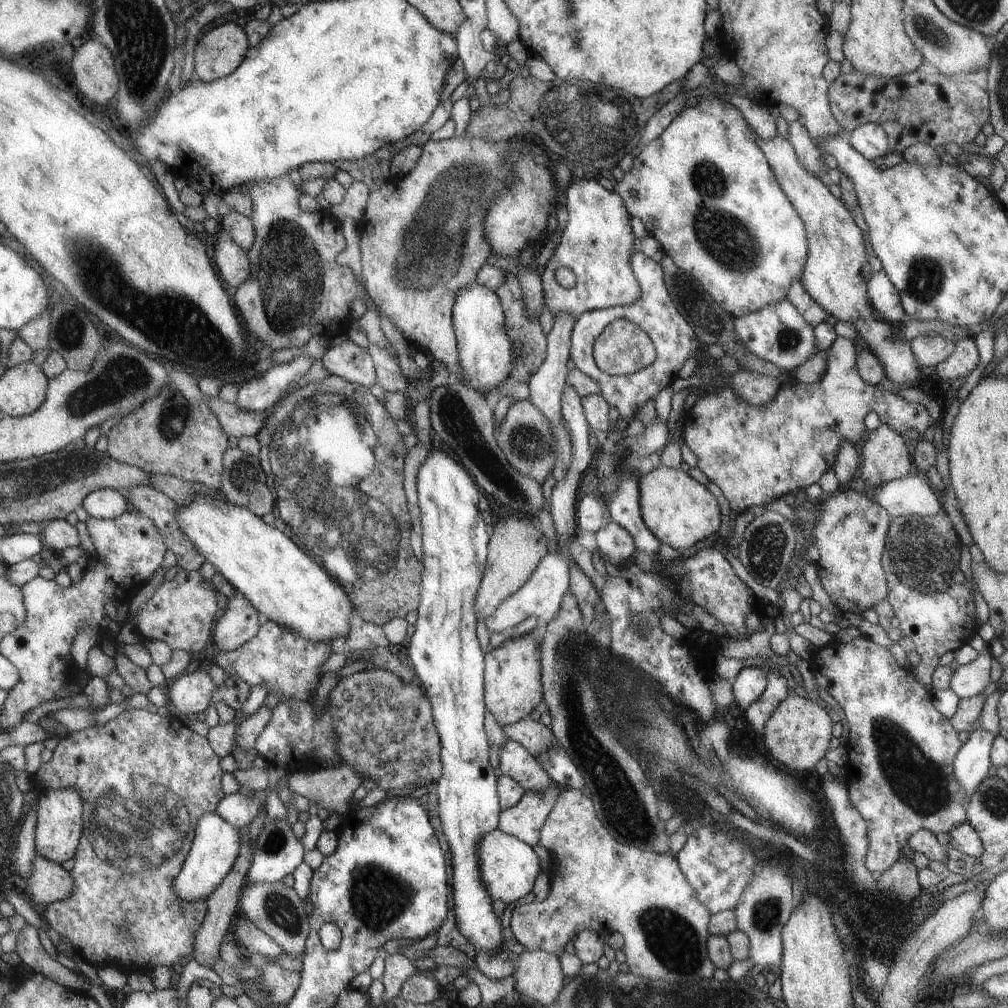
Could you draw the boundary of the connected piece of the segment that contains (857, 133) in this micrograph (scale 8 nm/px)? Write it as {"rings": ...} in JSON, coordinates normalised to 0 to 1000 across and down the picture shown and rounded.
{"rings":[[[858,122],[841,133],[843,144],[859,158],[876,156],[881,151],[882,137],[871,123]]]}

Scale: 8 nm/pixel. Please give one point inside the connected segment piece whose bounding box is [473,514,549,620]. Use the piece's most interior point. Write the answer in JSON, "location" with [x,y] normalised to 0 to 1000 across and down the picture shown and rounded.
{"location":[512,544]}

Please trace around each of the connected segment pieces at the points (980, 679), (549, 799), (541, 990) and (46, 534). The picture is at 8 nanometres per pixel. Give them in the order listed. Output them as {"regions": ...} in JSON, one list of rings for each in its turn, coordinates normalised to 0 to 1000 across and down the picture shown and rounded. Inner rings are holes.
{"regions":[[[[980,642],[964,658],[952,661],[944,671],[942,684],[951,691],[961,692],[973,688],[984,676],[985,652]]],[[[558,780],[547,781],[540,789],[522,785],[520,791],[506,803],[497,807],[496,823],[498,826],[522,833],[530,840],[535,838],[536,823],[548,805]]],[[[520,942],[509,968],[512,982],[538,997],[550,995],[563,972],[555,949],[538,942]]],[[[64,515],[46,519],[40,532],[44,536],[45,542],[49,542],[57,550],[65,544],[81,543],[81,538],[83,538],[79,526]]]]}

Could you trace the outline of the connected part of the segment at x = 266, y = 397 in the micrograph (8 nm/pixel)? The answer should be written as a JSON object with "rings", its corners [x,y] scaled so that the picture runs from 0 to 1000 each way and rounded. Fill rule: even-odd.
{"rings":[[[307,353],[292,354],[285,361],[271,363],[258,375],[244,379],[237,386],[233,401],[245,409],[262,408],[270,405],[281,395],[286,381],[301,373],[312,356]]]}

